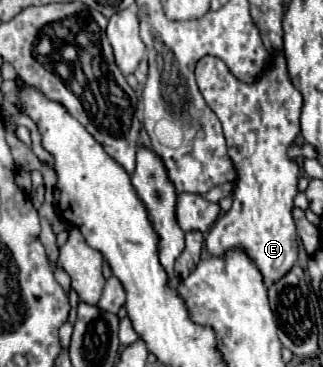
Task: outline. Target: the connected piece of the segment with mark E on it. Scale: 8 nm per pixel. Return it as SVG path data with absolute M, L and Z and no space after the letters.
M283 52L273 54L269 66L255 84L245 84L229 72L223 60L205 56L195 68L197 86L207 106L217 114L229 146L229 156L237 168L233 206L209 230L205 250L221 258L229 250L243 250L263 276L265 286L283 278L295 264L299 244L291 216L297 194L299 166L287 158L287 148L299 134L299 114L303 98L289 80Z

